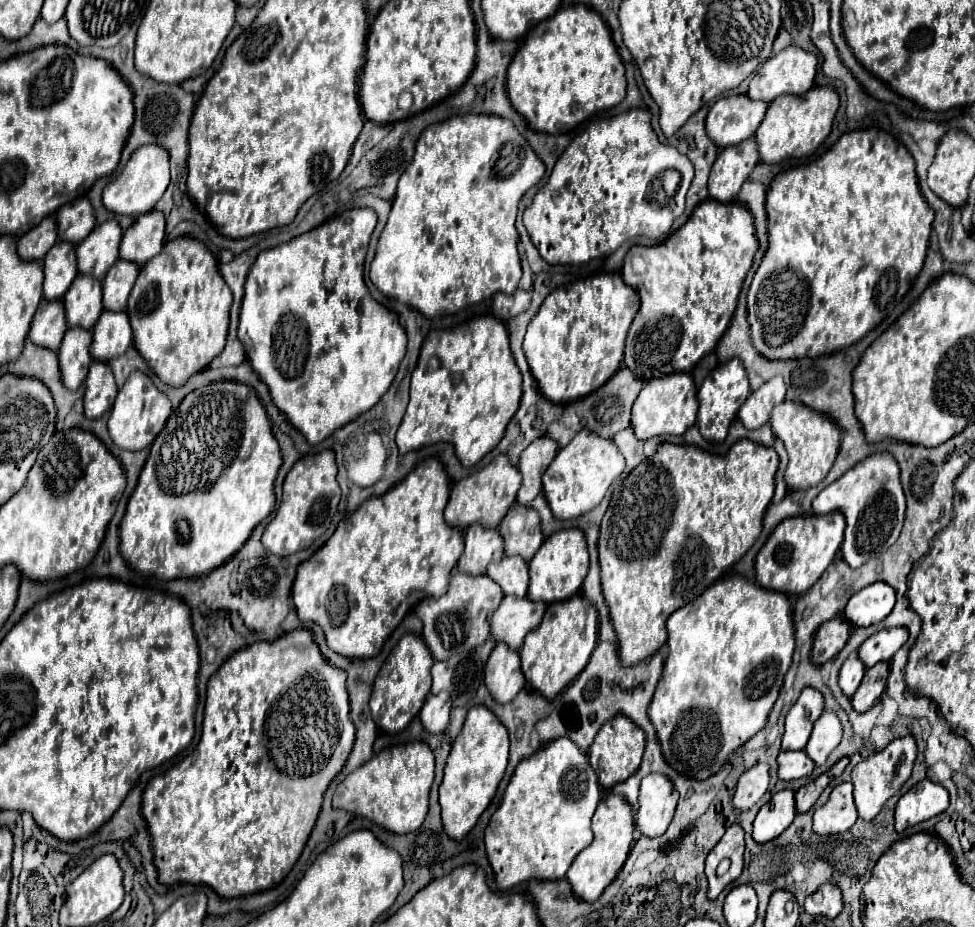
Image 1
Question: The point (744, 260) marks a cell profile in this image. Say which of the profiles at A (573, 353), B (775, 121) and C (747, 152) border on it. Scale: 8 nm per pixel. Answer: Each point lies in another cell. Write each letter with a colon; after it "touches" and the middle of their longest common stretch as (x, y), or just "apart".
A: touches (635, 314)
B: apart
C: touches (720, 201)

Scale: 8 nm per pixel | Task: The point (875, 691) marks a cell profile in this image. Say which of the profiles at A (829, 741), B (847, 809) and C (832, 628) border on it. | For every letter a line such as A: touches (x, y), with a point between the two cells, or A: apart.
A: apart
B: apart
C: apart

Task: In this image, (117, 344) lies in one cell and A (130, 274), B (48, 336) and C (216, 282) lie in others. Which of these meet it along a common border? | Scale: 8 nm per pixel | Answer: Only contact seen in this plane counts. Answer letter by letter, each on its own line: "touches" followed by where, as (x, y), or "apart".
A: touches (115, 310)
B: apart
C: touches (131, 326)

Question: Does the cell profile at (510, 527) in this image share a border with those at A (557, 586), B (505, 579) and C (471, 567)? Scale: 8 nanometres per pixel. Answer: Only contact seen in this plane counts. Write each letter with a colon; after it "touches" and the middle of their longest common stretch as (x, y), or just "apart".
A: touches (538, 549)
B: touches (517, 556)
C: touches (504, 547)

